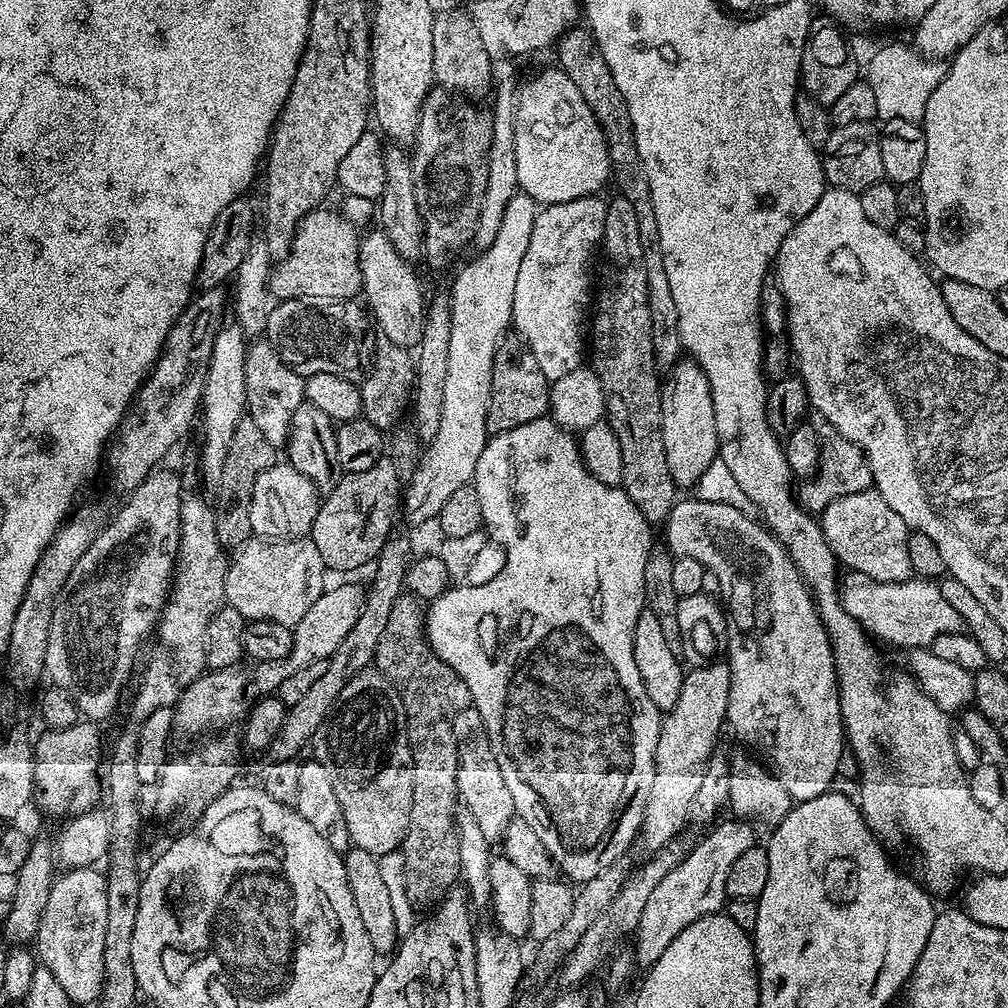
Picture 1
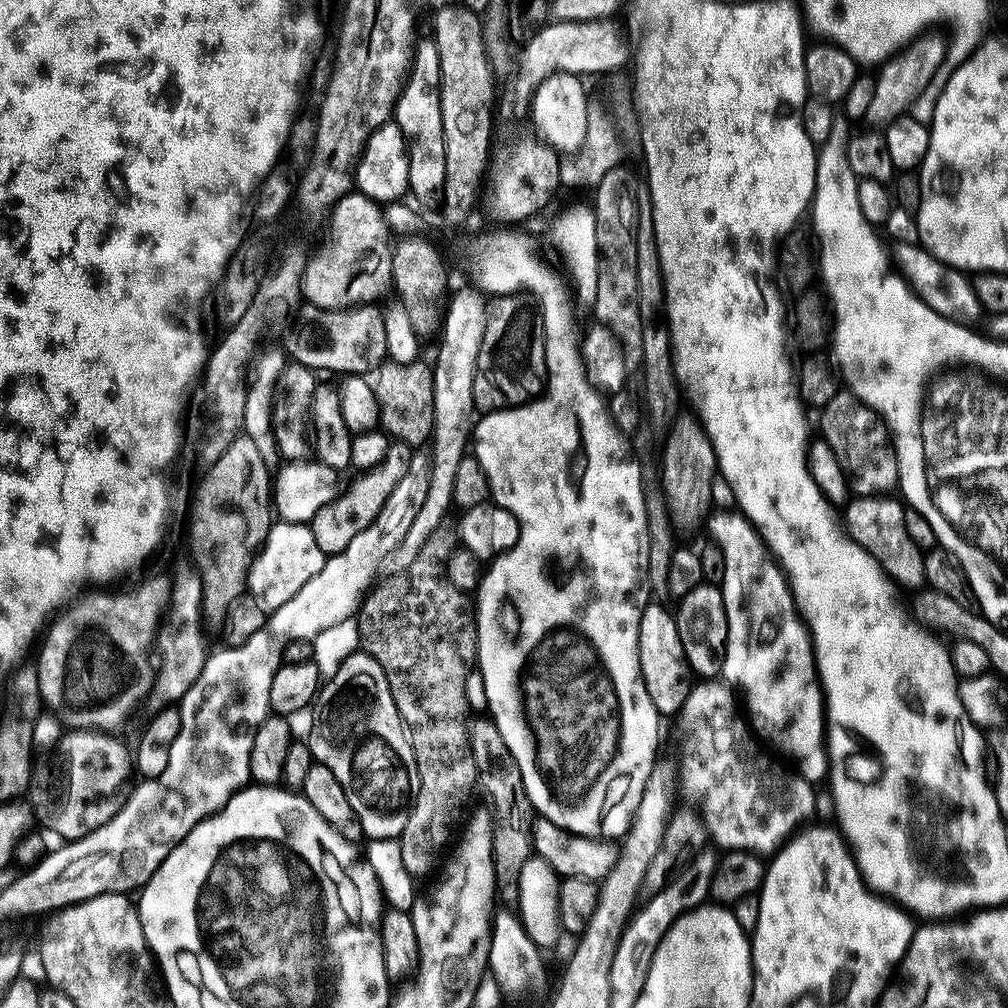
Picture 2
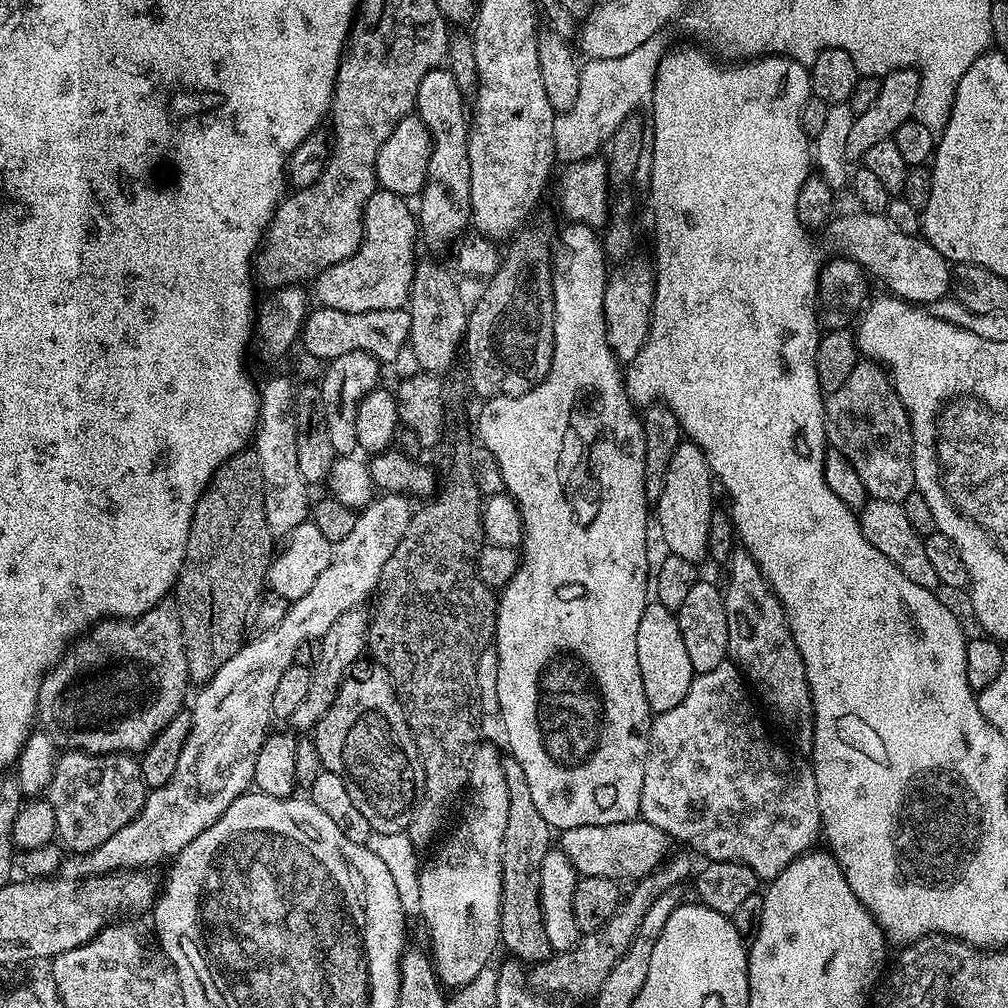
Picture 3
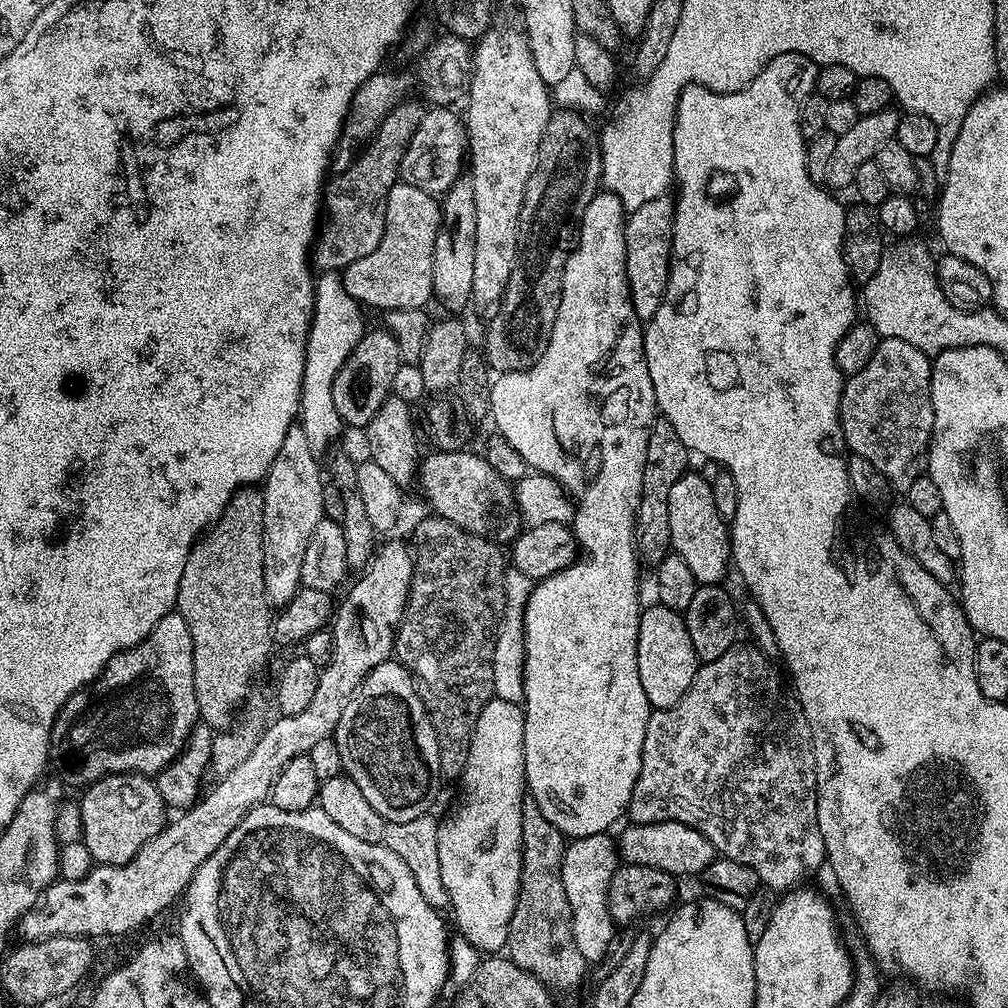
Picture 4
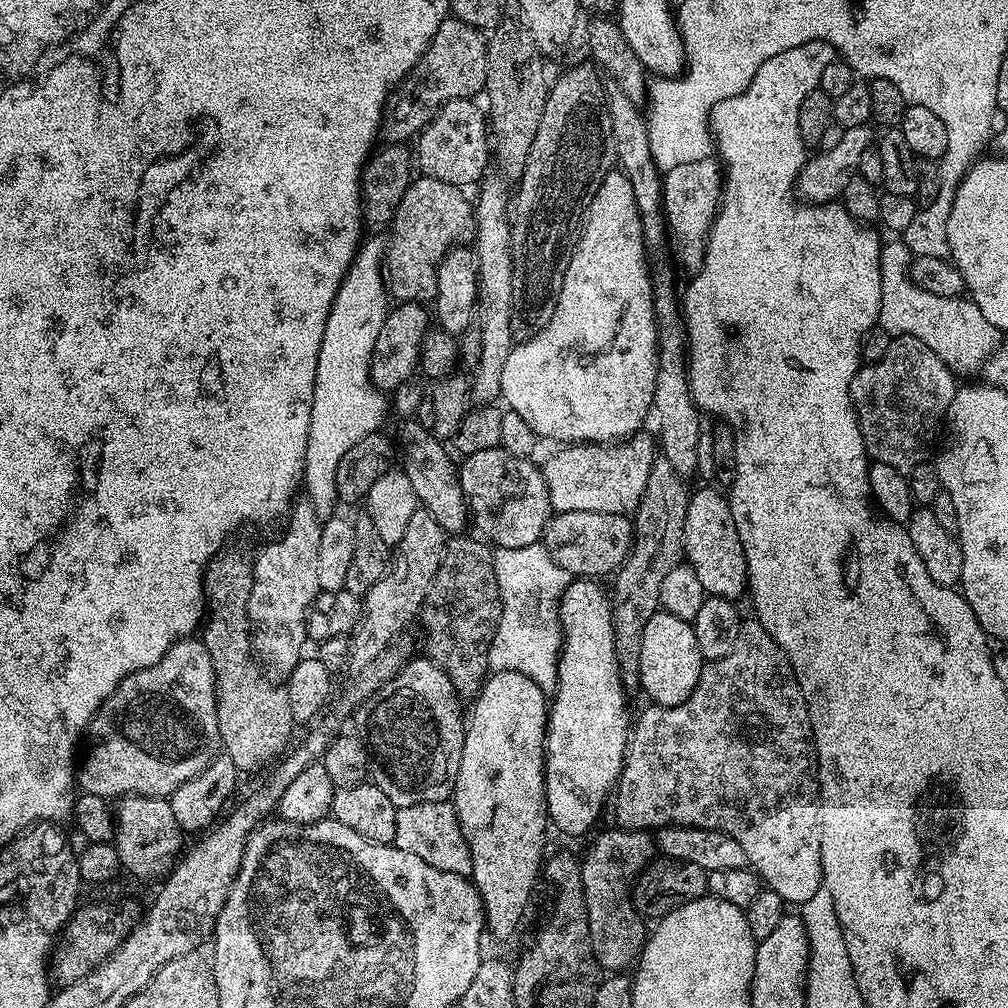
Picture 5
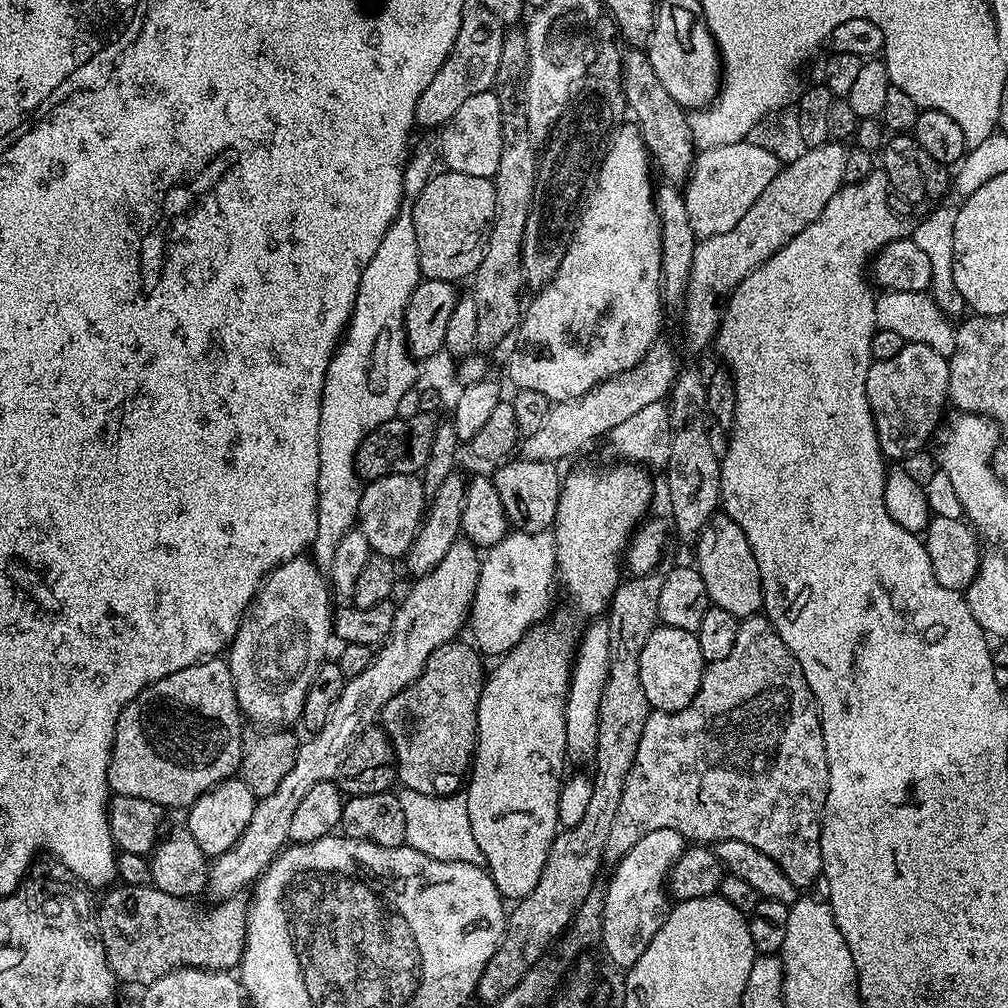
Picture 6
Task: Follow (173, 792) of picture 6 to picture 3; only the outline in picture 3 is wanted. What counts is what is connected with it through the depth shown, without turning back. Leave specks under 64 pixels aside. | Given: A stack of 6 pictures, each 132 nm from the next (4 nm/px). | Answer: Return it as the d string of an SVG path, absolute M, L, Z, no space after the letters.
M175 599L159 600L153 608L146 610L146 614L136 617L135 620L119 618L102 620L100 623L92 625L91 629L83 636L73 640L68 651L61 656L60 661L44 676L44 681L40 687L40 697L36 703L38 720L39 723L44 723L41 725L50 726L57 749L69 752L89 752L95 756L107 756L109 752L140 754L148 747L149 742L163 730L166 722L170 722L170 718L174 718L174 714L178 714L185 707L184 695L187 694L188 688L190 689L190 681L188 679L188 663L184 649L180 607L177 606Z

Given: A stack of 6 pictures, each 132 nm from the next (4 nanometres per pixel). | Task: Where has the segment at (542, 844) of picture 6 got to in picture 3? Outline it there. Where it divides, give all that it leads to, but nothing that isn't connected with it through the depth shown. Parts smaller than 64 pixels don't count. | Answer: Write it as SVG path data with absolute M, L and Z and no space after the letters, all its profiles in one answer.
M487 742L481 743L474 754L474 762L472 769L468 775L468 782L470 785L470 793L472 797L468 800L468 809L464 812L464 821L457 826L452 832L452 837L445 842L440 848L440 853L436 856L436 861L433 864L425 863L420 869L420 911L418 913L419 919L424 919L424 924L428 927L428 936L432 939L432 948L430 947L430 959L436 969L436 977L440 980L441 985L447 986L452 990L459 990L468 984L475 984L477 980L481 979L484 967L488 964L488 959L495 954L496 948L500 944L500 907L502 906L502 858L506 854L504 848L504 839L509 839L510 833L508 830L508 820L514 814L510 810L510 794L506 786L506 774L504 773L504 761L502 759L502 752L499 752L492 744Z

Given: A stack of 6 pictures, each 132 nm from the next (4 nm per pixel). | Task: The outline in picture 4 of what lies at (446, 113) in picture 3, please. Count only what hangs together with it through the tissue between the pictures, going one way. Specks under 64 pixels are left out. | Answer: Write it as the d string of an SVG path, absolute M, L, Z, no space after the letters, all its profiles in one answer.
M461 178L443 193L440 200L440 225L438 238L434 238L434 258L432 259L432 295L435 303L449 308L449 313L460 314L464 307L469 307L474 286L474 238L478 234L478 209L474 206L474 186L471 179Z

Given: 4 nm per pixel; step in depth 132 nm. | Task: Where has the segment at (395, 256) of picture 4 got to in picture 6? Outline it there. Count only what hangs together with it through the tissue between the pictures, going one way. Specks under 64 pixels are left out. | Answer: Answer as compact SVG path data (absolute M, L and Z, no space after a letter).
M440 170L416 199L411 201L414 238L418 240L418 266L426 280L460 280L472 278L482 262L482 245L495 218L496 186L489 178Z

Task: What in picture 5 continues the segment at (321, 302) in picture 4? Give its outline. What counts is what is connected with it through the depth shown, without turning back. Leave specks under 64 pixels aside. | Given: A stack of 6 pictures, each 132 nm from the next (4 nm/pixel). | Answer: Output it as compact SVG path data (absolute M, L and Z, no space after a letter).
M372 234L369 240L367 237L361 243L350 270L330 306L326 330L322 334L322 346L318 350L318 370L314 374L314 398L310 406L310 434L306 442L302 484L303 487L308 487L306 498L311 501L314 510L322 518L333 515L338 508L334 474L338 474L338 462L342 462L342 454L346 454L350 446L362 442L362 438L380 432L383 429L384 415L390 412L390 404L385 393L373 384L370 374L378 333L381 332L382 322L386 322L390 311L390 293L383 274L385 247L385 237L380 234Z

